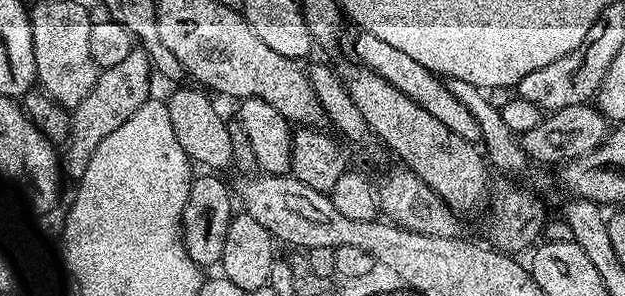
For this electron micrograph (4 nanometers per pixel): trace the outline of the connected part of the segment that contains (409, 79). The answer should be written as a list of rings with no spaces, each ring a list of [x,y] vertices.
[[[361,31],[356,34],[357,38],[354,42],[355,58],[366,69],[376,72],[382,79],[388,80],[393,87],[400,92],[404,92],[409,99],[416,101],[426,112],[431,112],[436,120],[440,120],[444,124],[444,128],[448,128],[452,132],[456,132],[456,136],[464,136],[471,140],[481,139],[480,124],[476,124],[476,116],[472,116],[472,112],[468,112],[468,108],[464,108],[464,104],[460,104],[460,100],[456,100],[456,96],[452,96],[452,92],[447,88],[445,81],[434,74],[430,69],[424,68],[422,64],[418,64],[412,56],[407,56],[398,48],[390,47],[384,40],[377,39],[371,33]]]

